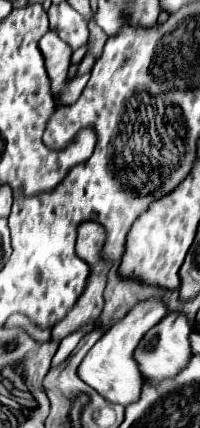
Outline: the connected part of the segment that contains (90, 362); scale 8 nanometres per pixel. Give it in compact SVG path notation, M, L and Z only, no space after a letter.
M149 299L143 303L137 303L121 321L117 321L93 347L91 351L85 355L85 359L81 361L77 375L91 385L101 397L105 397L109 403L117 403L117 405L129 405L131 401L139 399L141 393L141 375L139 369L135 365L135 361L131 359L139 339L143 337L143 333L147 333L147 329L151 329L155 323L159 323L163 319L163 315L167 315L167 307L163 305L163 301L159 299Z

